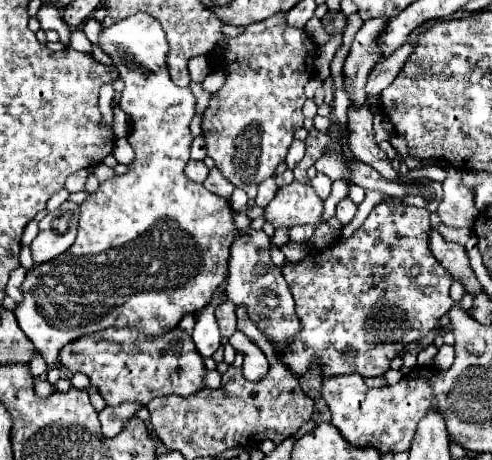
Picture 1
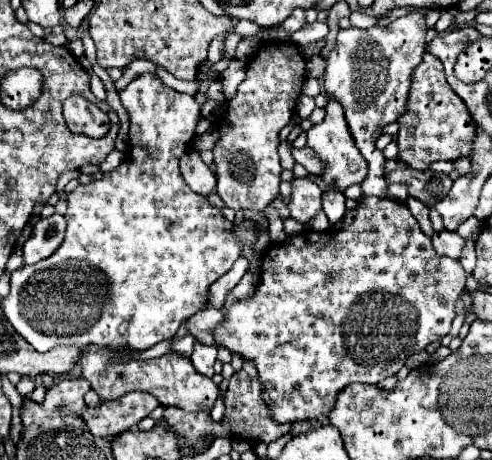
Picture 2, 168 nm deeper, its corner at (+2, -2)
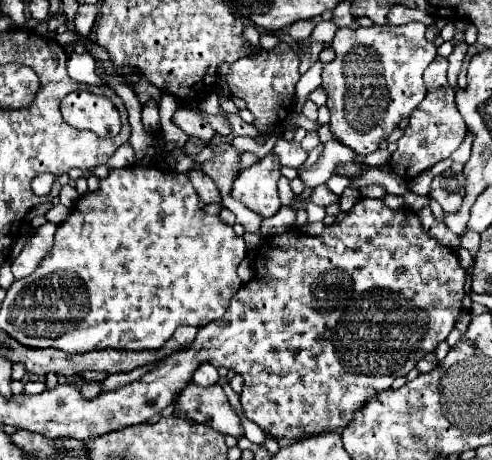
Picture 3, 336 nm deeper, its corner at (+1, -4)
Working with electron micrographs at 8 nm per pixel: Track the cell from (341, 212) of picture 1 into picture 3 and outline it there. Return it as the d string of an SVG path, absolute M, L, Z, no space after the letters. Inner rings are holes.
M321 184L321 186L313 188L309 200L311 200L313 204L319 204L319 206L329 206L329 204L333 204L333 202L339 202L339 196L335 196L335 194L327 188L327 184Z

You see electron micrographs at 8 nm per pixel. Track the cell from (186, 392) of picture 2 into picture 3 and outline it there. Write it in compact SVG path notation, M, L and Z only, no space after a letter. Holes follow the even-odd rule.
M193 382L177 396L177 408L187 418L207 424L221 434L243 438L243 424L219 384L201 388Z

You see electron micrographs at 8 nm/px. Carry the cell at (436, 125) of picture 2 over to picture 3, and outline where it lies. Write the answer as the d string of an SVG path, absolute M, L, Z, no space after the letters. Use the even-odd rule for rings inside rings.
M437 56L425 70L425 86L427 86L427 96L425 100L411 112L409 124L405 128L403 138L399 140L399 148L393 152L389 160L389 170L395 172L399 178L405 182L411 182L417 178L423 170L431 168L443 158L449 158L451 152L461 146L461 140L465 138L465 122L461 114L457 112L455 104L455 88L447 84L447 58Z

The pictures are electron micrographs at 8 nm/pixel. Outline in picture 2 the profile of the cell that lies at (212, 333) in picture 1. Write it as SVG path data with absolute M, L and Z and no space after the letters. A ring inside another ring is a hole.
M196 342L190 360L192 360L194 368L196 368L200 374L212 378L212 376L214 376L214 368L212 368L212 366L214 366L214 360L216 360L216 346L206 346L206 344L202 344L202 342Z

